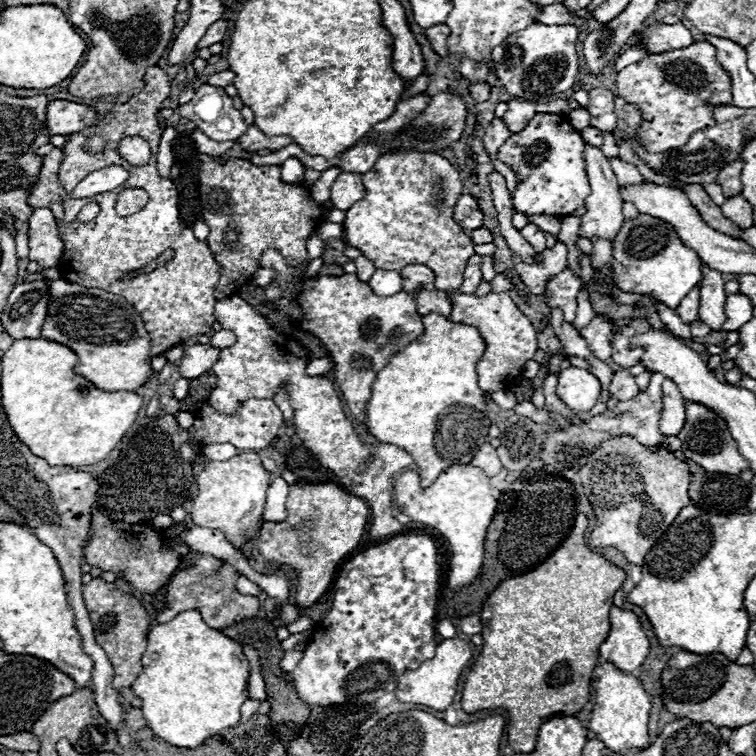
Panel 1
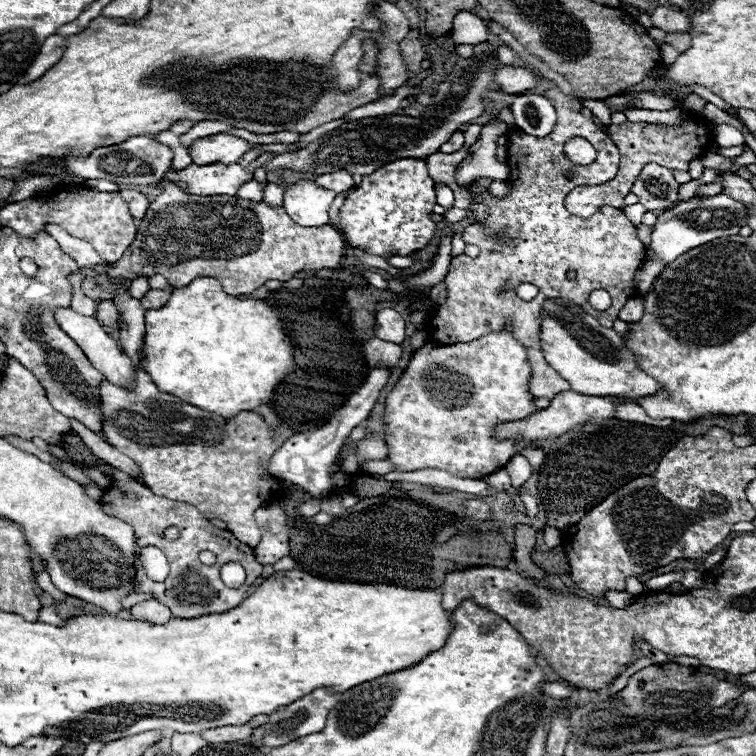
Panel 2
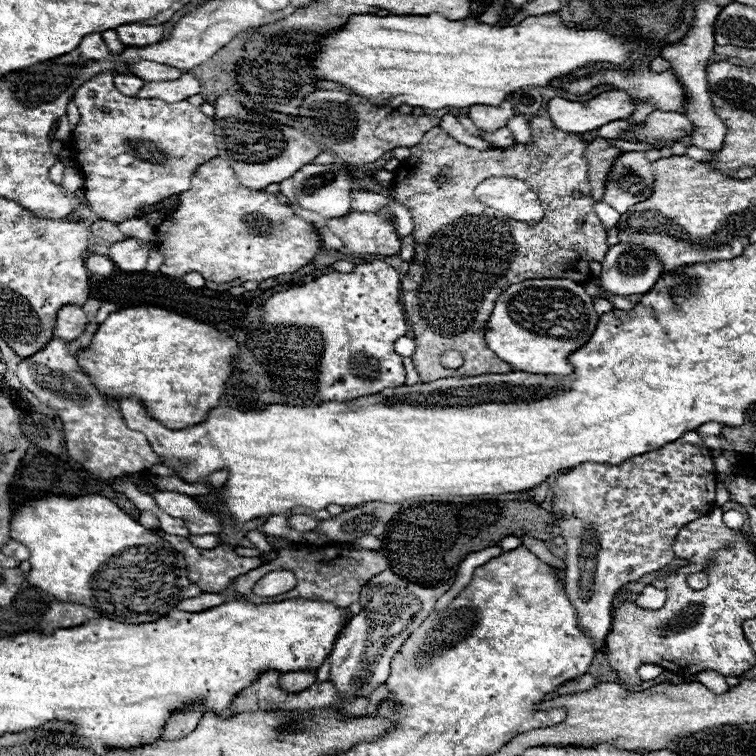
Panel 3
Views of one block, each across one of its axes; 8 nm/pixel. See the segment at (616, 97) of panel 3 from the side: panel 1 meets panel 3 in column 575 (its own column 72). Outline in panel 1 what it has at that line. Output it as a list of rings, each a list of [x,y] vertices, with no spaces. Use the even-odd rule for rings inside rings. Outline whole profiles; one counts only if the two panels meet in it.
[[[54,100],[46,108],[46,128],[48,136],[68,136],[96,124],[96,112],[86,104],[76,104],[68,100]]]

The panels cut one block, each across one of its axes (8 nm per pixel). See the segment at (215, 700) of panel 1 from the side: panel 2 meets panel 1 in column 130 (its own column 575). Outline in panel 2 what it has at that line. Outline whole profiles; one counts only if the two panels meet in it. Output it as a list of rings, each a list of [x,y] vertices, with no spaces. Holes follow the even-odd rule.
[[[552,680],[552,682],[540,684],[540,690],[542,690],[546,696],[554,698],[554,700],[566,700],[566,698],[572,696],[572,692],[576,690],[576,686],[564,682],[564,680]]]

